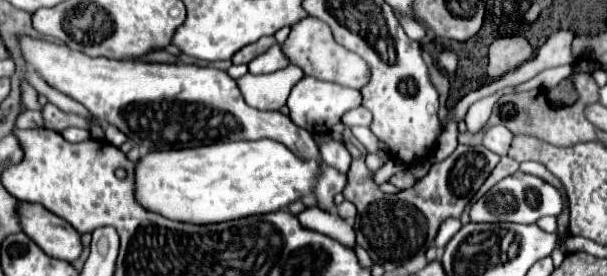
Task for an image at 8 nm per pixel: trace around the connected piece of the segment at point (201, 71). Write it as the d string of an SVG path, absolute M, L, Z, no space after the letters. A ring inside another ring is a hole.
M23 38L21 48L29 66L33 66L35 72L39 72L49 86L81 102L93 116L97 116L99 120L105 120L111 126L117 126L133 144L143 146L149 152L195 148L195 146L207 146L213 142L271 138L285 144L291 152L295 152L301 158L321 160L317 144L313 142L313 136L305 128L295 126L293 120L281 112L271 112L271 110L263 112L247 106L237 82L223 70L185 66L185 64L147 64L147 62L133 62L133 60L111 60L103 56L91 58L79 50L71 50L65 44L59 46L59 44L51 44L35 38Z

